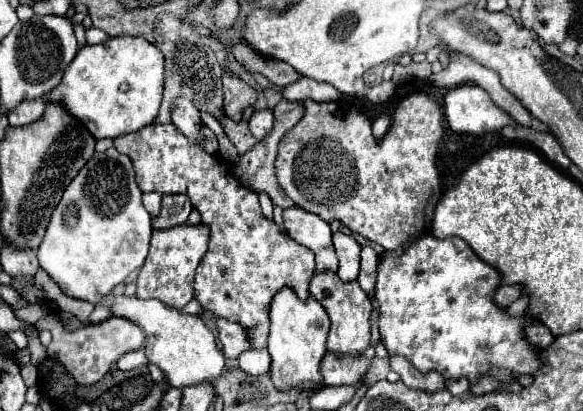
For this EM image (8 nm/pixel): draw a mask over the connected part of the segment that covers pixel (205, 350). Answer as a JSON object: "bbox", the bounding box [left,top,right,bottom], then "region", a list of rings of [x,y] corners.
{"bbox":[102,296,226,388],"region":[[[106,296],[102,304],[110,308],[114,316],[126,318],[144,330],[146,356],[166,374],[170,386],[184,388],[214,382],[226,372],[226,356],[222,354],[222,350],[216,348],[214,334],[206,328],[206,324],[198,316],[182,314],[174,308],[164,306],[160,300],[138,300],[136,296],[132,298],[118,296],[114,300],[112,296]]]}

